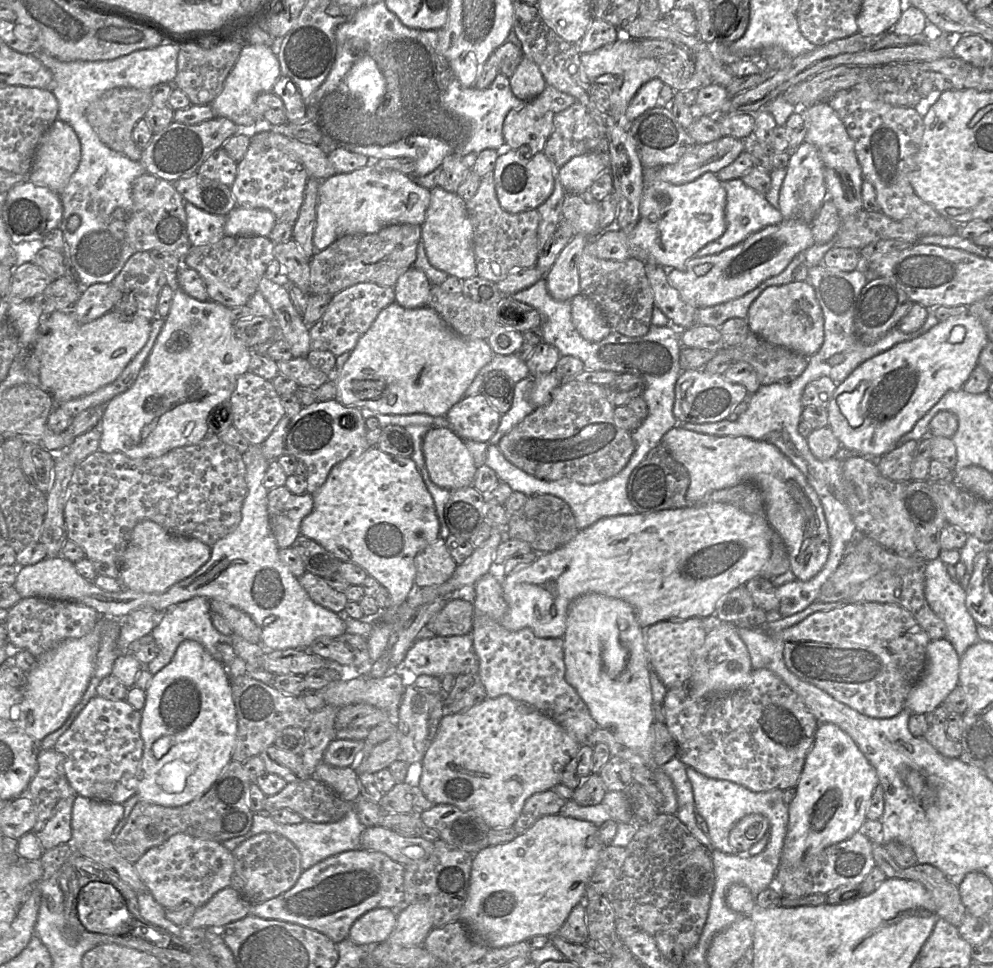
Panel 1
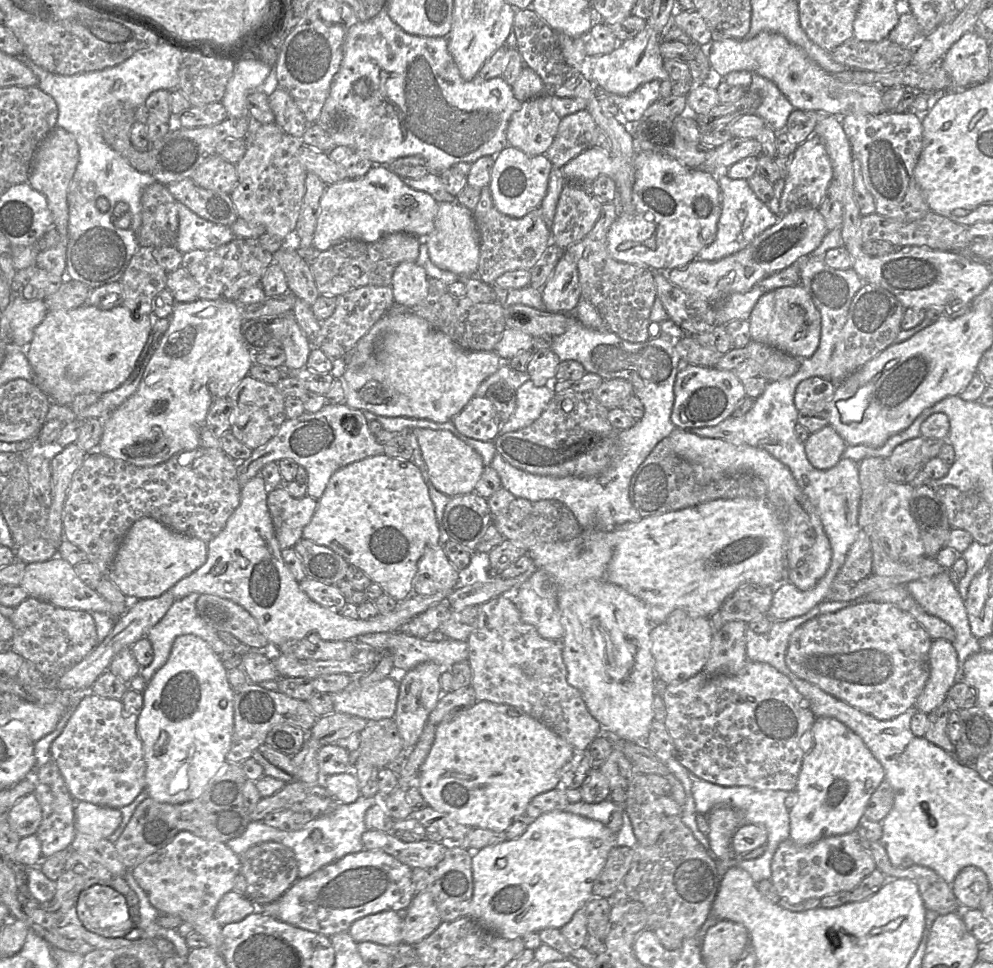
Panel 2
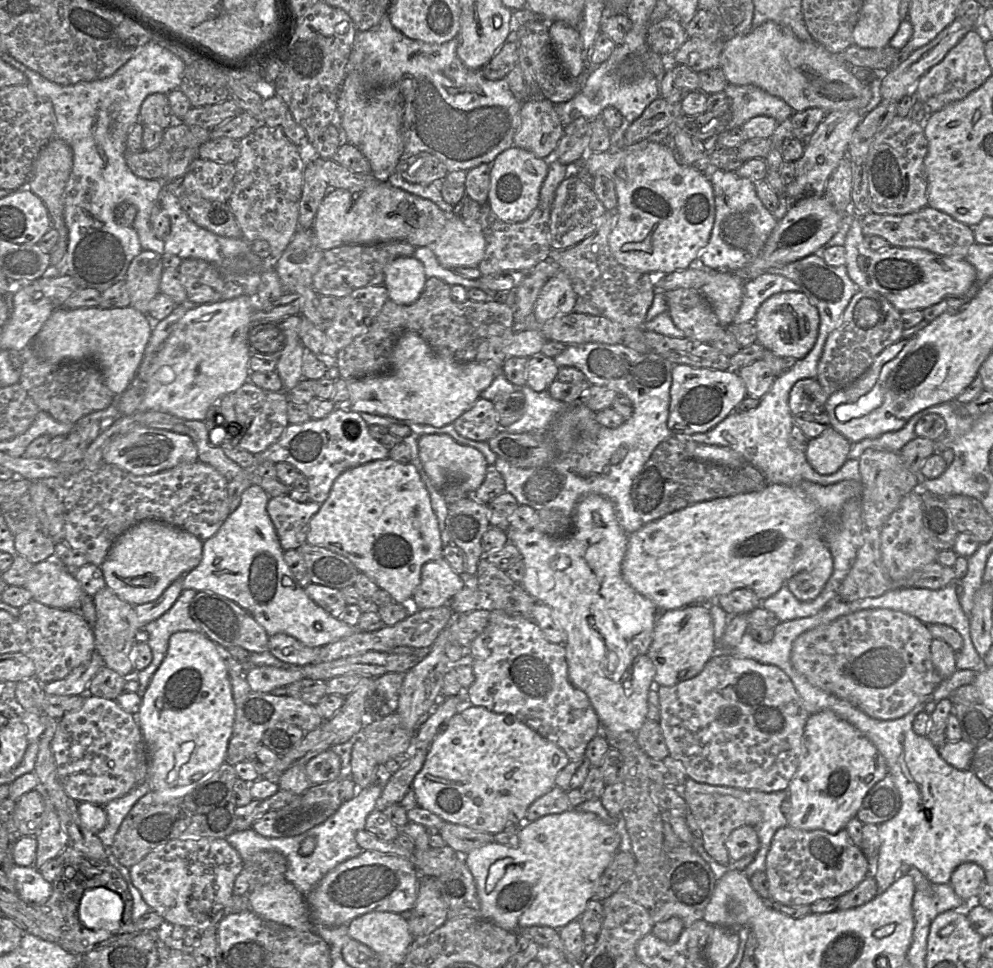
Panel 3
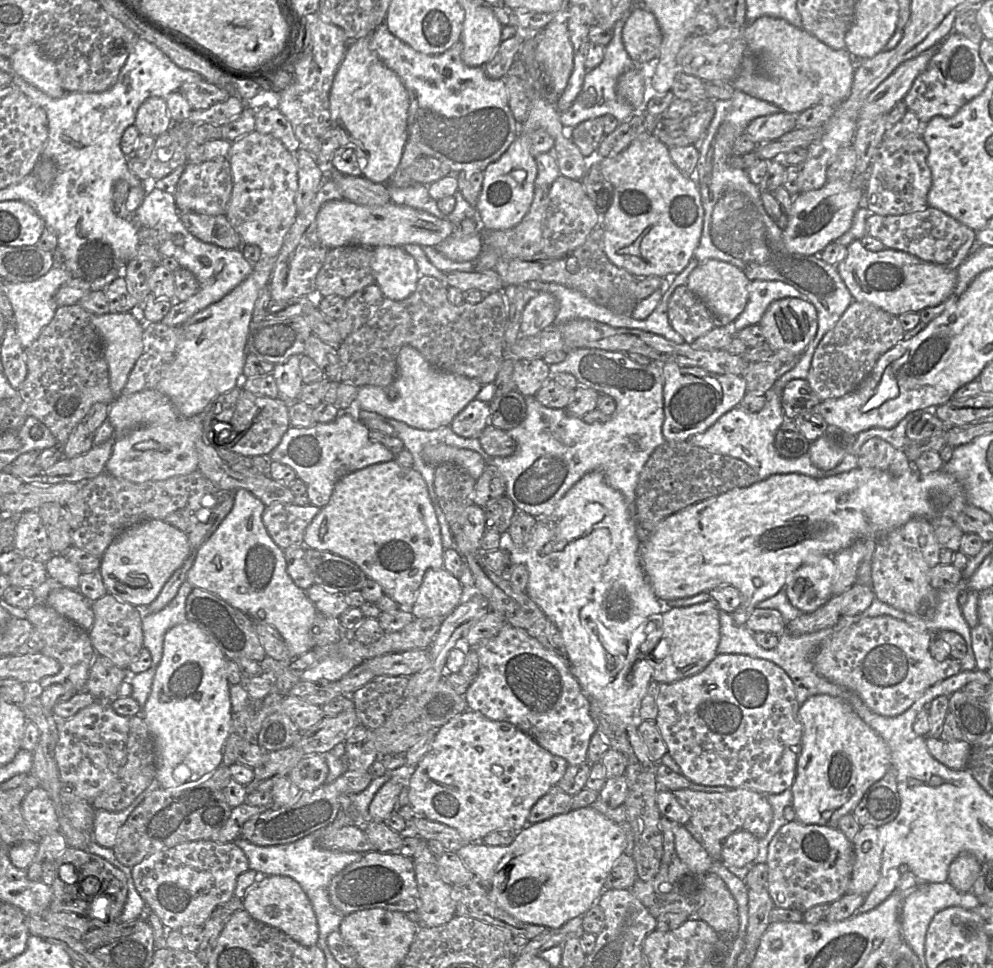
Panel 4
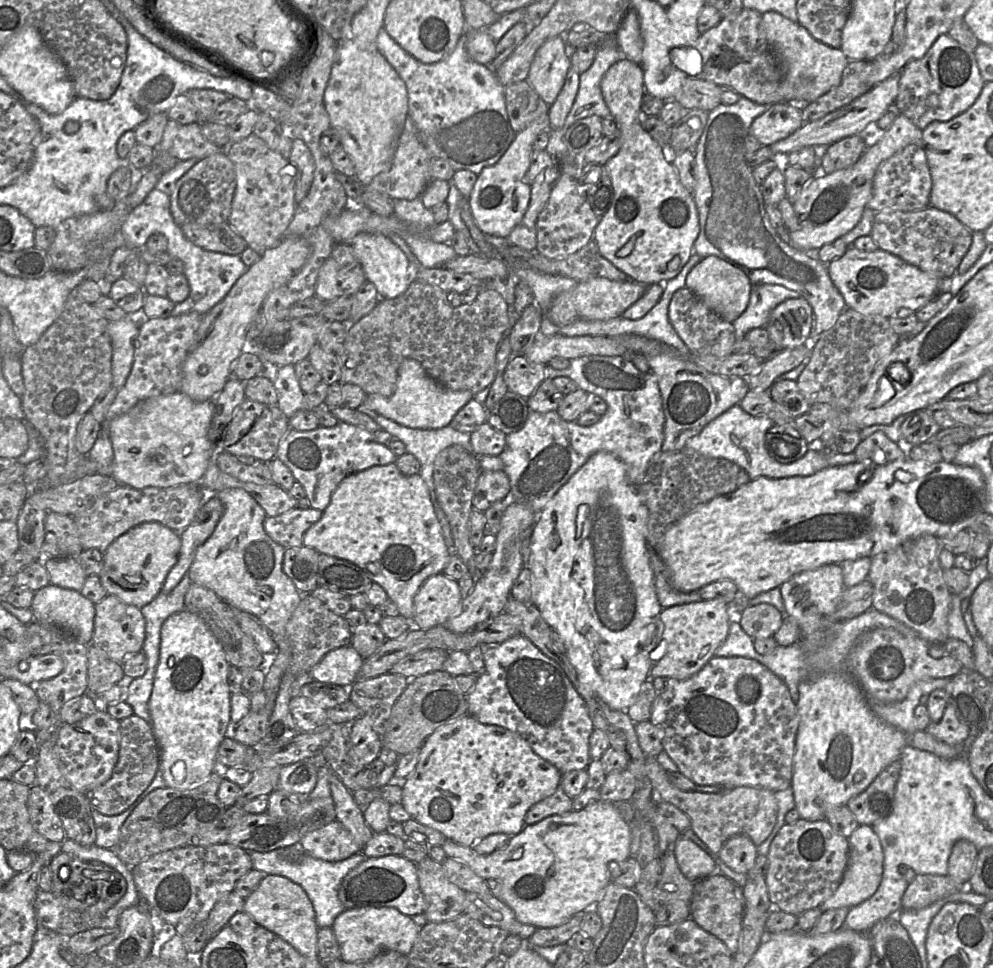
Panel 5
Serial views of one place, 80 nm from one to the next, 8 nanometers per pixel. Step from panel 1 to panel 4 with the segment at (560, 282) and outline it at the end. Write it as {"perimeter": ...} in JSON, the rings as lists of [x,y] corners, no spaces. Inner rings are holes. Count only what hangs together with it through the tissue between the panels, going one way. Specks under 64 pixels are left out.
{"perimeter":[[[546,292],[537,293],[523,310],[519,336],[534,336],[553,326],[557,312],[558,302],[554,295]]]}

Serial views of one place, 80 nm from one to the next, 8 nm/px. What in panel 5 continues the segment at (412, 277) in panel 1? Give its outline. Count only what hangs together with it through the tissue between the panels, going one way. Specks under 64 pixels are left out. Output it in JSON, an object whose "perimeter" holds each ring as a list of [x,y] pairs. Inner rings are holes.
{"perimeter":[[[361,232],[351,240],[350,245],[363,268],[366,279],[375,285],[380,299],[398,297],[408,289],[411,283],[409,260],[389,237]]]}

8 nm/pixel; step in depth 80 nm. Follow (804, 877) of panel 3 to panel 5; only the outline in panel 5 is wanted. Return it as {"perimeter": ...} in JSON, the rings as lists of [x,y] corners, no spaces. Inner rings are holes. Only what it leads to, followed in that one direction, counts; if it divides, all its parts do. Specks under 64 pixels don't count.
{"perimeter":[[[798,819],[793,824],[784,824],[769,849],[768,870],[765,881],[769,900],[774,909],[799,916],[803,912],[820,907],[839,887],[848,863],[848,839],[836,833],[826,820],[807,821]]]}

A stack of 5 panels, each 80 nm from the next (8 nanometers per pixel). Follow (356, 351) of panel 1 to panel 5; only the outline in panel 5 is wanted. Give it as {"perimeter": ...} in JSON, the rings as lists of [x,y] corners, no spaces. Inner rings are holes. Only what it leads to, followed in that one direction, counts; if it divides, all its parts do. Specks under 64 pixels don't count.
{"perimeter":[[[405,358],[399,366],[396,388],[392,396],[367,394],[363,404],[400,425],[419,429],[437,429],[448,426],[456,413],[473,398],[474,394],[469,390],[453,391],[444,387],[426,373],[420,362]]]}

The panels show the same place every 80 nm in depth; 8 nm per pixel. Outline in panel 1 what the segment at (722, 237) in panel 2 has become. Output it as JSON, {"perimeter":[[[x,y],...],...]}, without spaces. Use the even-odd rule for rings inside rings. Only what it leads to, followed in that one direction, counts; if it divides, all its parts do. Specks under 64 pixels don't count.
{"perimeter":[[[740,178],[728,180],[722,183],[727,194],[725,208],[726,230],[721,237],[704,246],[696,252],[692,258],[718,254],[721,251],[744,241],[749,236],[765,227],[779,224],[784,220],[780,210],[774,208],[767,201],[764,195],[748,187]]]}

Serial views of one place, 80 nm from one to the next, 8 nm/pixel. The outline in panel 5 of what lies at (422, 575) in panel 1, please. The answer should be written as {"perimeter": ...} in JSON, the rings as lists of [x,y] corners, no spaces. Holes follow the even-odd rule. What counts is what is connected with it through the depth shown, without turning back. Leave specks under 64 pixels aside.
{"perimeter":[[[443,572],[430,576],[414,597],[412,628],[444,625],[460,613],[462,600],[458,581]]]}

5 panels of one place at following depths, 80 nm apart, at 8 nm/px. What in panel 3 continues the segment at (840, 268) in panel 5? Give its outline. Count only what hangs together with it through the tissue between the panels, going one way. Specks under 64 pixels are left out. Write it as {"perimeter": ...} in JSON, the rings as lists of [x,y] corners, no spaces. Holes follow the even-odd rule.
{"perimeter":[[[854,215],[844,244],[845,267],[859,291],[874,291],[884,296],[902,312],[924,310],[942,300],[963,296],[976,280],[975,268],[964,257],[940,256],[919,248],[890,247],[882,251],[869,249],[862,231],[861,218]]]}

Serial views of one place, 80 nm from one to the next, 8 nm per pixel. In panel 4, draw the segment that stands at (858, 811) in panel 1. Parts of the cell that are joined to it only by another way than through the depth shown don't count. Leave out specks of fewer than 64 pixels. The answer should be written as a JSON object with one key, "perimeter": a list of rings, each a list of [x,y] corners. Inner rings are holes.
{"perimeter":[[[827,694],[810,696],[800,705],[798,714],[802,739],[796,776],[791,786],[795,820],[802,824],[836,828],[840,817],[852,813],[867,789],[892,767],[891,752],[885,741],[841,698]]]}

